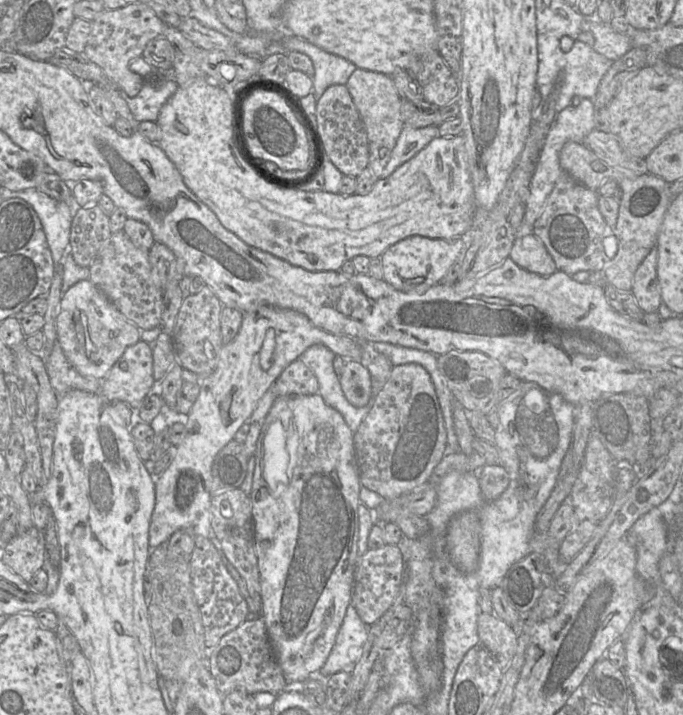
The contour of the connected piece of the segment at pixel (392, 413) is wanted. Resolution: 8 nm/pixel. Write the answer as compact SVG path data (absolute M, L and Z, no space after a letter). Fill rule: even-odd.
M419 364L394 366L369 413L354 433L359 481L385 500L392 500L429 481L435 467L449 451L447 432L434 384Z

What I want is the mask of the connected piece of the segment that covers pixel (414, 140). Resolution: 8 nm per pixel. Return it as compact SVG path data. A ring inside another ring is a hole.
M404 125L392 150L390 160L385 166L380 178L389 177L397 168L414 157L437 136L437 126L412 128Z

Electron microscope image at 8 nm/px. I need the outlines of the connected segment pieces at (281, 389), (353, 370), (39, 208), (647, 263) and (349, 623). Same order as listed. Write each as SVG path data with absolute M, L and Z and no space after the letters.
M300 359L289 364L273 384L276 397L314 395L318 390L317 378Z
M347 360L339 379L342 392L351 405L363 407L371 401L371 376L361 362Z
M1 188L1 197L3 200L21 198L33 207L45 233L52 259L56 265L61 265L65 256L70 254L70 230L75 208L81 207L53 199L36 188L23 191Z
M656 243L634 274L632 294L644 313L658 312L662 303L657 262L658 247Z
M350 603L333 649L319 673L328 678L342 670L351 670L362 656L368 635L369 626L360 619Z

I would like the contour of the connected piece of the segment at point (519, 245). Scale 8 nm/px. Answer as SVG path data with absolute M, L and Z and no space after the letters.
M523 231L515 239L509 257L521 268L540 276L549 276L557 268L544 244L531 231Z

